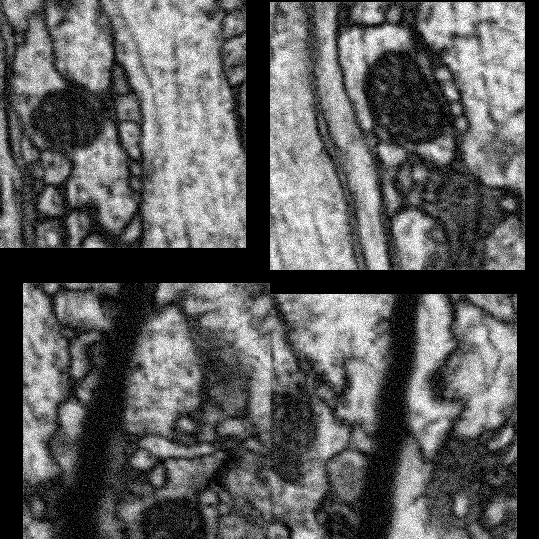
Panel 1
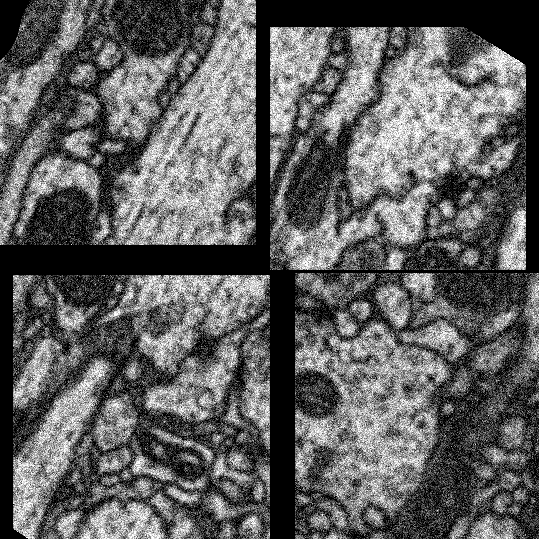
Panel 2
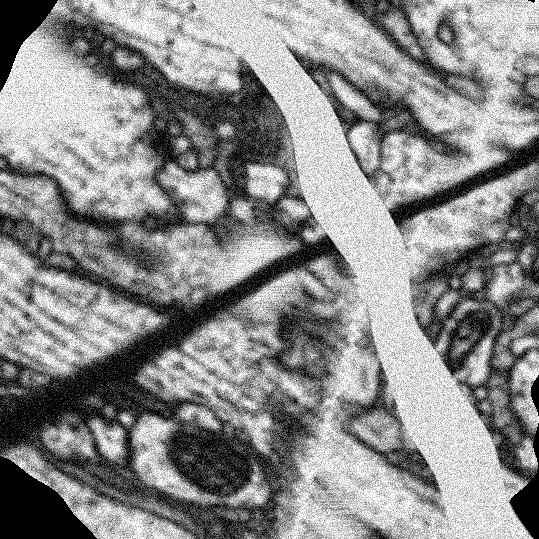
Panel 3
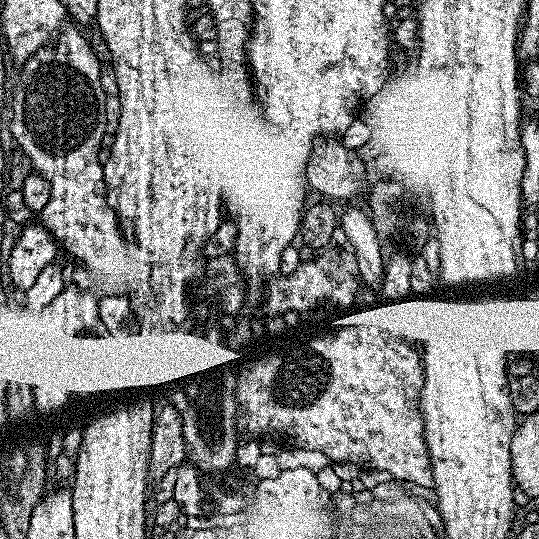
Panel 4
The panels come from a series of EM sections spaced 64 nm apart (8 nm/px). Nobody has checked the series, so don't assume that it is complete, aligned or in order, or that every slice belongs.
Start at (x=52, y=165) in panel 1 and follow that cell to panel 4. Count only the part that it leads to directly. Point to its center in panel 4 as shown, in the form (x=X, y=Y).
(x=37, y=194)

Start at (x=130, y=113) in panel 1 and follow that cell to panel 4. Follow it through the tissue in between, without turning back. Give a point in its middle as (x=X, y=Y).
(x=109, y=79)

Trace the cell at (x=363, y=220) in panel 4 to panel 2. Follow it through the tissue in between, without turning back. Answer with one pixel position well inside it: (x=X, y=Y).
(x=419, y=280)

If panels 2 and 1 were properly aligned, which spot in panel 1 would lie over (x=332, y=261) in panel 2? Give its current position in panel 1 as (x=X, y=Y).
(x=324, y=492)

